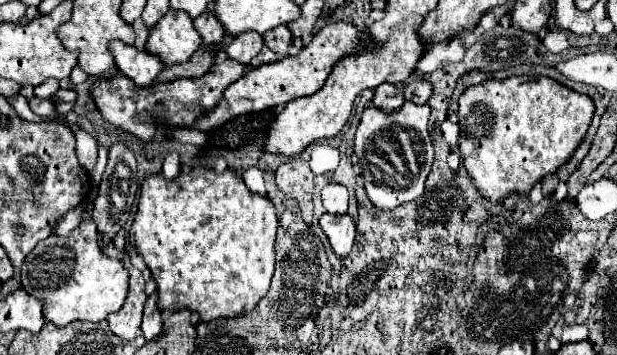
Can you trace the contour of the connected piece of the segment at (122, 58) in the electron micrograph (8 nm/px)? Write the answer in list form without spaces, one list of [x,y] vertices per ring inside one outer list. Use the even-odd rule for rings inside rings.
[[[112,41],[108,45],[110,53],[114,55],[116,67],[120,73],[124,73],[128,79],[132,79],[138,87],[148,87],[154,83],[156,75],[160,73],[160,59],[154,55],[150,57],[146,51],[138,51],[132,45],[124,45],[120,41]]]

